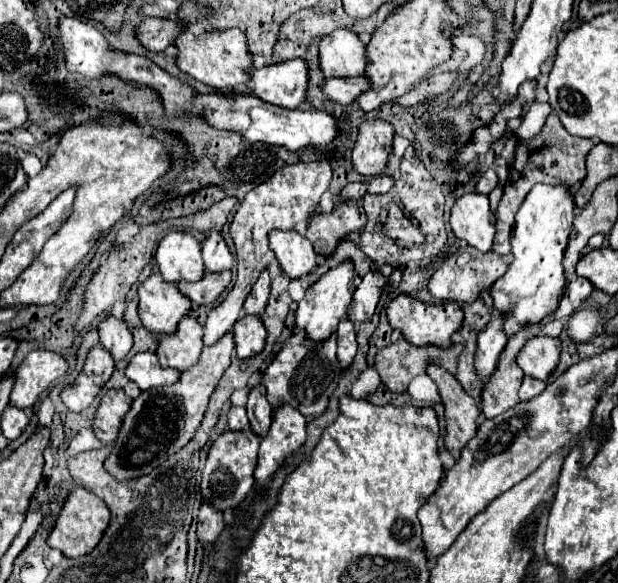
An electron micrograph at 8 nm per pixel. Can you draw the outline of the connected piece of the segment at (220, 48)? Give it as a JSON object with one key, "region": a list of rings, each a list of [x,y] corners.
{"region":[[[185,29],[177,41],[177,67],[187,73],[189,77],[205,83],[217,91],[229,91],[235,85],[245,85],[251,79],[249,69],[253,69],[253,59],[249,51],[247,37],[241,29],[227,29],[227,31],[207,31],[205,35],[193,35]]]}

